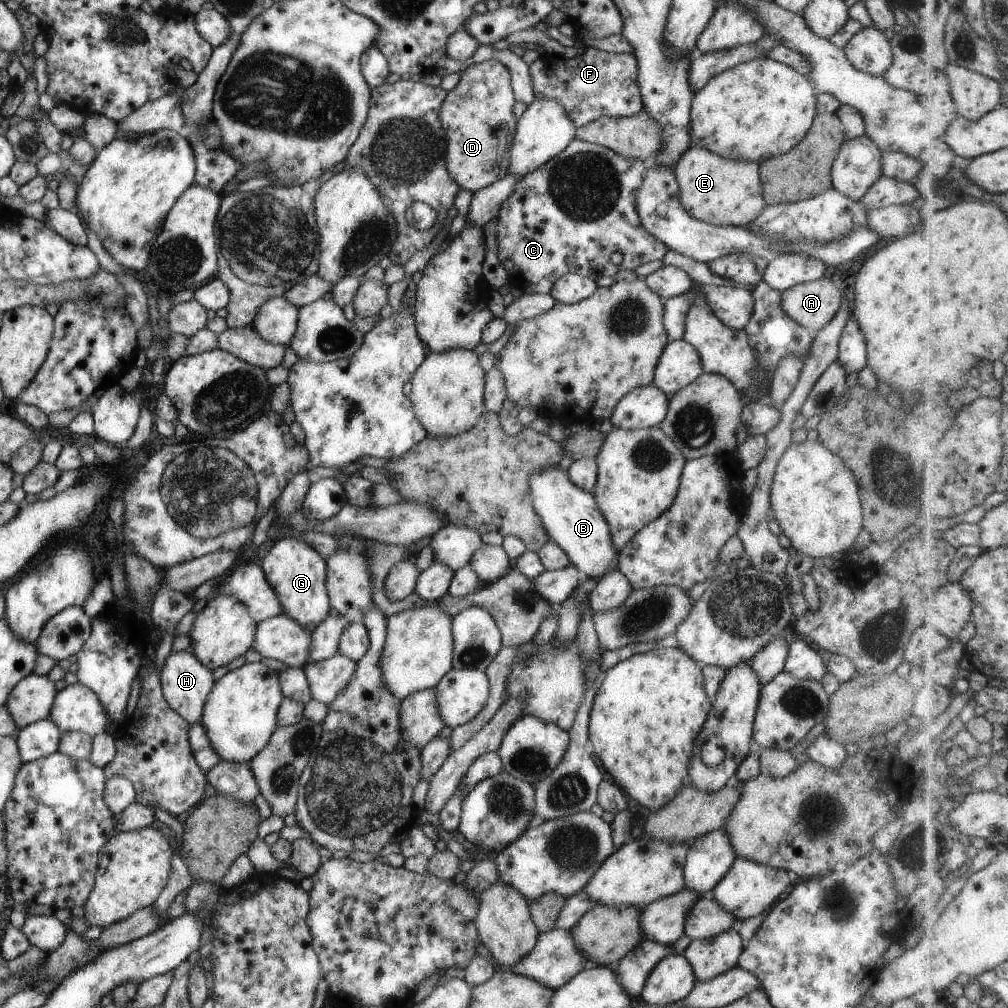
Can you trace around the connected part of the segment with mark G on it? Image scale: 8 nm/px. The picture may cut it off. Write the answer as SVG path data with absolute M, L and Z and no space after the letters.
M288 536L277 539L262 560L262 570L288 618L296 620L300 626L308 628L310 632L314 632L328 618L331 602L326 586L326 559L302 538Z

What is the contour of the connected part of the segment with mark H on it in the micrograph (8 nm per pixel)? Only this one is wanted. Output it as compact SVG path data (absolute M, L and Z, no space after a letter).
M183 647L181 650L174 650L168 654L159 677L162 683L163 697L170 708L190 724L200 724L204 704L206 704L208 694L215 684L213 670L206 668L204 664L200 664L200 660L194 656L194 653Z

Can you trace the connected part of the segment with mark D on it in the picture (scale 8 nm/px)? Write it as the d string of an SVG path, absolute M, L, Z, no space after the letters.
M496 60L466 66L458 84L446 94L440 110L446 132L446 164L460 189L476 192L509 173L510 146L518 126L512 111L516 101L512 74Z

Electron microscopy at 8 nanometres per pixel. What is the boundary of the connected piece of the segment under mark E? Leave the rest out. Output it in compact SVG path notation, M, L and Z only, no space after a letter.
M690 147L678 158L673 170L679 184L679 204L700 222L714 226L747 226L767 205L756 162L728 160L706 148Z

